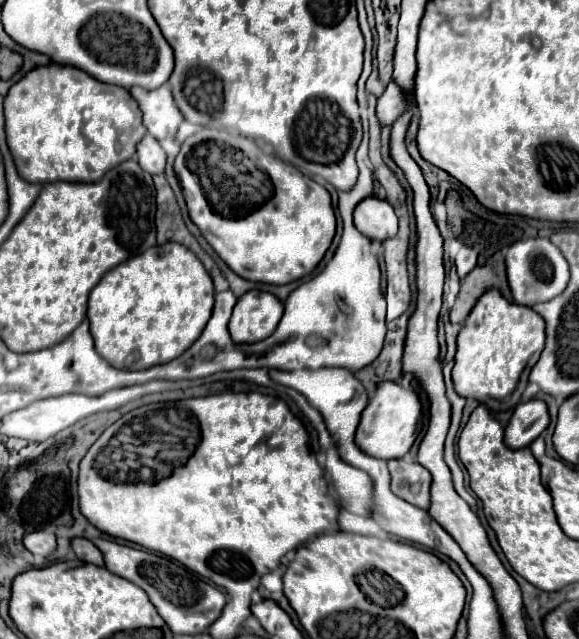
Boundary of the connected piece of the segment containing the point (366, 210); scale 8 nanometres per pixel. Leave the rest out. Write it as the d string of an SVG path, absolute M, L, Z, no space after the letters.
M376 196L364 198L354 208L354 226L370 240L388 240L398 232L398 218L394 208Z

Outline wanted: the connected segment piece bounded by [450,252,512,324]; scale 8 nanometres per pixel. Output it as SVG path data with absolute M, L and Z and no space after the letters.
M496 252L484 266L476 266L460 286L460 294L456 298L454 308L450 310L450 322L452 324L462 324L470 310L474 308L476 300L490 288L496 288L502 292L502 296L510 302L512 294L506 282L506 266L504 266L504 256L502 252Z

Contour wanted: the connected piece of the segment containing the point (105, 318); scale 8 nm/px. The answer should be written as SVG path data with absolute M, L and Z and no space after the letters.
M166 242L112 268L88 298L96 352L120 370L146 370L178 358L198 340L212 316L214 284L202 262L182 244Z

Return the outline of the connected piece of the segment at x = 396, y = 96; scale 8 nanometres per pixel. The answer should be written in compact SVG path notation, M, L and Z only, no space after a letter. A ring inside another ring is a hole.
M390 82L384 90L384 94L378 98L378 104L376 104L376 116L378 116L378 122L380 126L390 126L394 124L394 120L406 110L406 98L402 96L402 90Z

